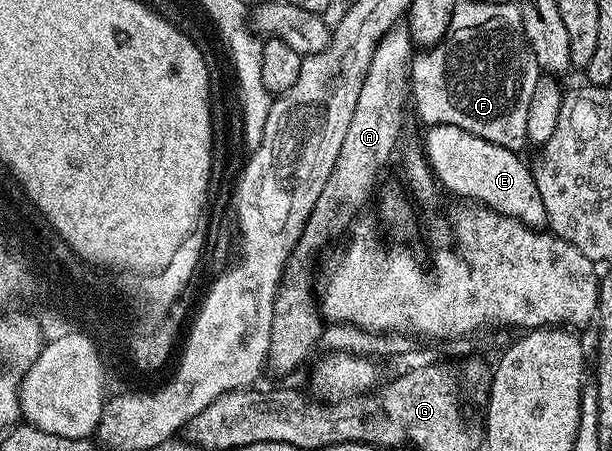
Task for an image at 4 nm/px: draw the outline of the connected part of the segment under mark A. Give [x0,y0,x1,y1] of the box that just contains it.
[270,23,414,372]

